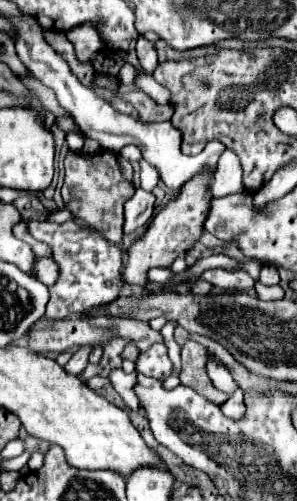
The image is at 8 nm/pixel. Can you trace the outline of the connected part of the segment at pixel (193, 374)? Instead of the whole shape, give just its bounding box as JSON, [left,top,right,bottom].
[180,340,214,388]

